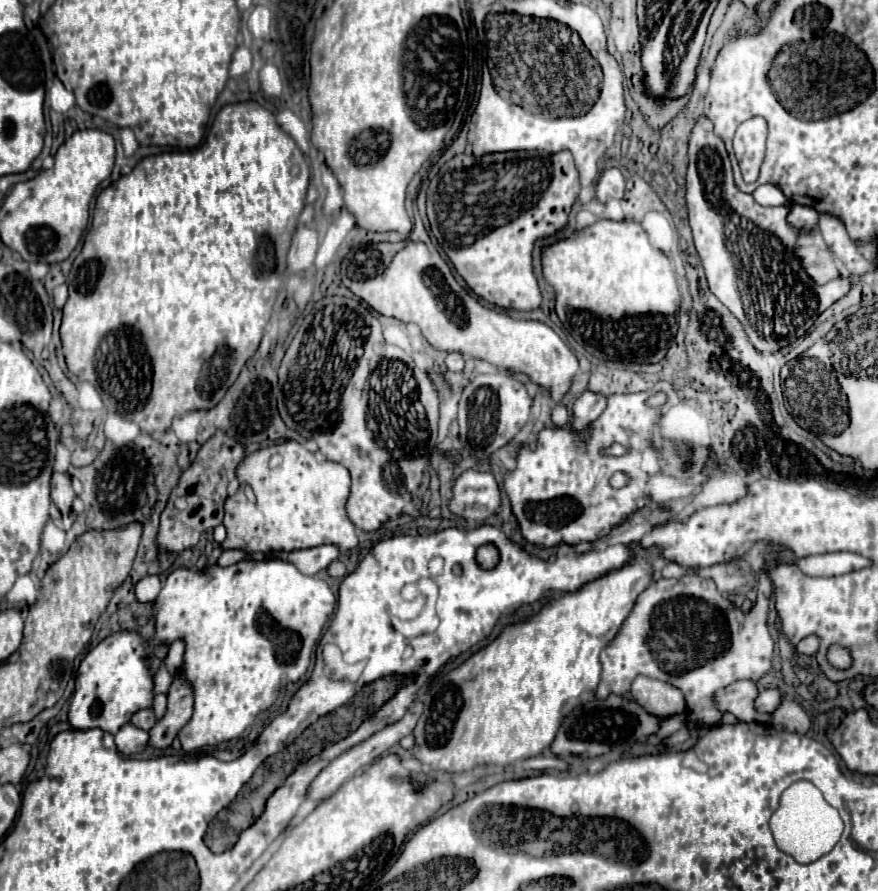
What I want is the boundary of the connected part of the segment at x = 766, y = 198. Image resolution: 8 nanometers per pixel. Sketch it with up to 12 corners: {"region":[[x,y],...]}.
{"region":[[762,184],[754,200],[762,206],[786,204],[786,196],[776,184]]}

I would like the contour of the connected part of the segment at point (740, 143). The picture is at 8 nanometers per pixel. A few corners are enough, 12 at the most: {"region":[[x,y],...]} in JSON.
{"region":[[766,120],[744,122],[734,152],[746,182],[758,180]]}

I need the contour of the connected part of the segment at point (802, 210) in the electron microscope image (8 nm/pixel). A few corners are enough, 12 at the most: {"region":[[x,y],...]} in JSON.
{"region":[[792,204],[788,222],[808,232],[818,222],[818,212]]}

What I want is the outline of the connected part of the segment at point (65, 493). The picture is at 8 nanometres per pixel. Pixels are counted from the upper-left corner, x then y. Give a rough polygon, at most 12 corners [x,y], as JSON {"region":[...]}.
{"region":[[54,472],[52,500],[62,514],[68,514],[76,496],[70,476]]}

